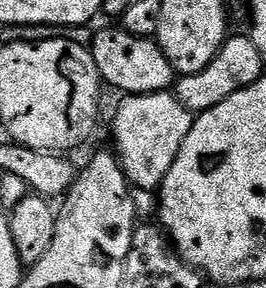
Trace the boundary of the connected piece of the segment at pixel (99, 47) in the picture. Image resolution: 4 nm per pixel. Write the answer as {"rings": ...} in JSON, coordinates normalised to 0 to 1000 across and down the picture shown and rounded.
{"rings":[[[459,97],[368,101],[357,111],[335,177],[353,198],[368,236],[368,264],[429,309],[447,309],[447,326],[500,330],[511,323],[617,323],[650,313],[662,295],[662,257],[647,219],[594,160],[590,139],[560,128],[481,122]]]}

